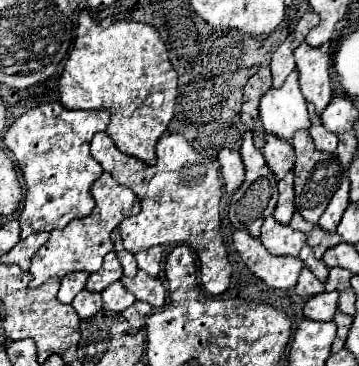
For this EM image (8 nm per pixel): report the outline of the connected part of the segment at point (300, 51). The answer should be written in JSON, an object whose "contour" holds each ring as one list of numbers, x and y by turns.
{"contour":[[306,42,294,50,296,72,300,76,300,88,308,102,316,106,316,112,322,114,330,104,334,92,330,86,330,56,322,54,320,48,312,48]]}

